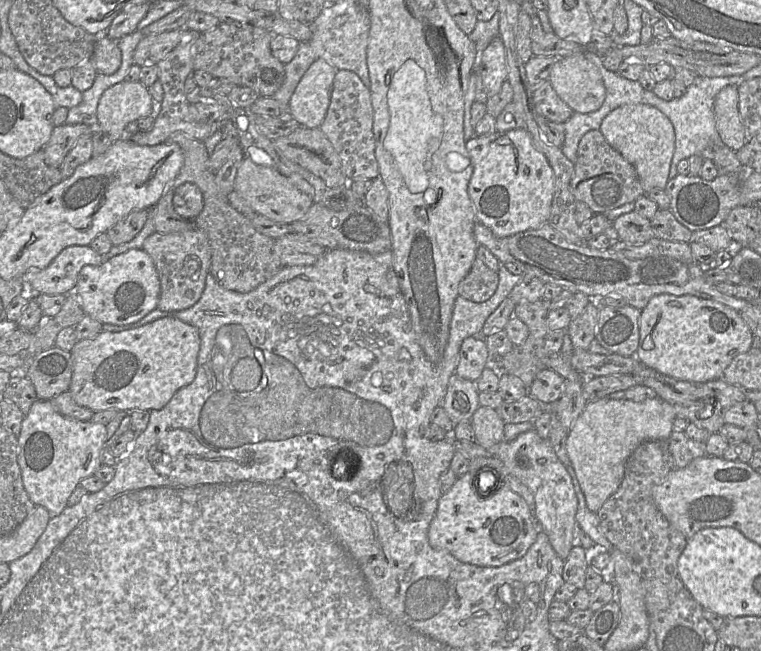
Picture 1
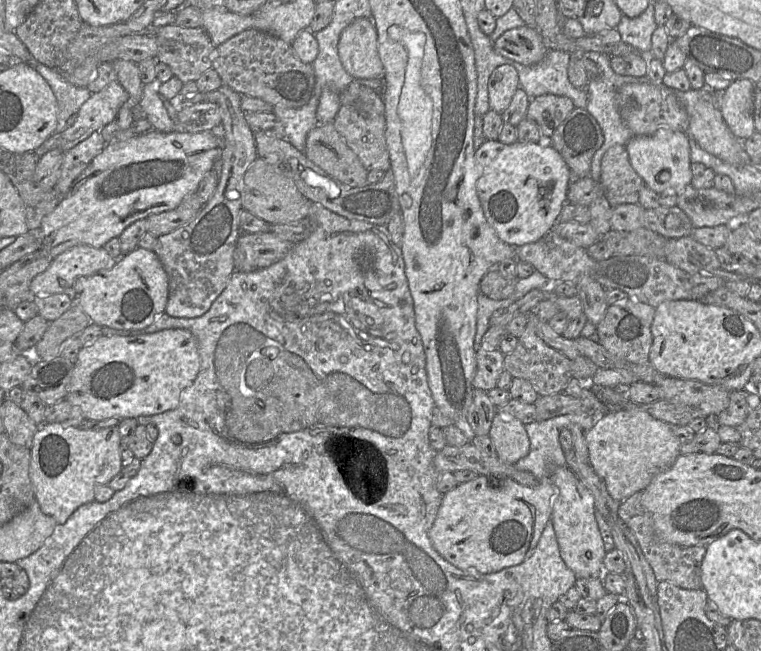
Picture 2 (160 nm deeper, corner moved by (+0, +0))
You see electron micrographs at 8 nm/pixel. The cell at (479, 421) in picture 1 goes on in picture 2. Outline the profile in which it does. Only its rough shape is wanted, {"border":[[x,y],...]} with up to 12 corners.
{"border":[[497,413],[488,434],[498,458],[530,452],[524,424]]}

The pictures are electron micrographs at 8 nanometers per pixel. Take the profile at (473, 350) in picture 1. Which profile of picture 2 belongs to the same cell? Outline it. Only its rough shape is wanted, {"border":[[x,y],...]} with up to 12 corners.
{"border":[[499,350],[476,351],[474,389],[496,388],[504,371]]}

